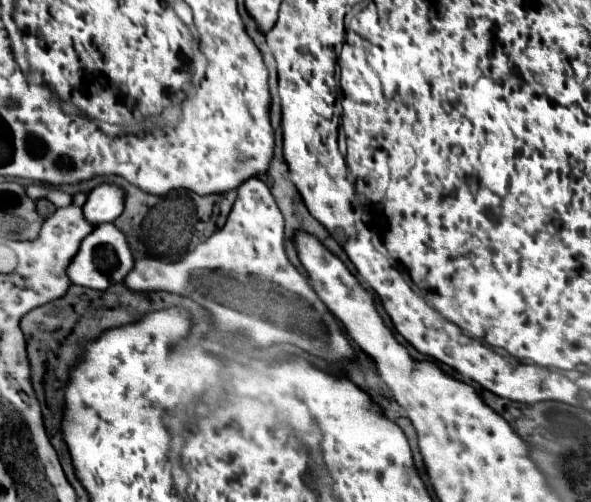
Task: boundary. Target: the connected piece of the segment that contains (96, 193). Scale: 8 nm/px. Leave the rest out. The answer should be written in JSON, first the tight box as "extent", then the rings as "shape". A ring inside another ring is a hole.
{"extent":[82,185,124,225],"shape":[[[98,185],[86,199],[82,211],[92,225],[112,223],[124,209],[124,195],[114,185]]]}

